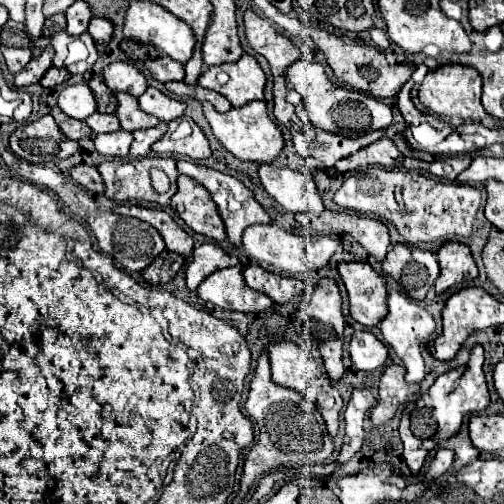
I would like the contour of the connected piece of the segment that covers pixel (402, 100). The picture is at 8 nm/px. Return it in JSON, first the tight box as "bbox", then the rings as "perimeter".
{"bbox":[397,82,421,126],"perimeter":[[[407,82],[407,84],[403,86],[403,90],[399,92],[399,100],[397,100],[397,104],[399,104],[399,110],[401,110],[401,114],[403,114],[403,118],[407,120],[407,126],[411,124],[413,116],[421,114],[421,112],[419,112],[417,108],[415,108],[413,100],[411,100],[411,86],[413,86],[413,82]]]}

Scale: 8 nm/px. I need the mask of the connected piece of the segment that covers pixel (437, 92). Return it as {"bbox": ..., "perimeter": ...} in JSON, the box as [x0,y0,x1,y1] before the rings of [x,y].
{"bbox":[419,62,489,122],"perimeter":[[[449,62],[431,70],[419,88],[419,100],[425,104],[425,108],[433,110],[439,118],[445,120],[461,118],[465,122],[483,122],[485,118],[489,118],[489,114],[481,106],[481,74],[471,66]]]}

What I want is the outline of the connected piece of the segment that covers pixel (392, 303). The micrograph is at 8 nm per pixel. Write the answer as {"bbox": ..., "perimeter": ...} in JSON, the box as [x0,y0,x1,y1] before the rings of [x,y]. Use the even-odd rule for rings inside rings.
{"bbox":[379,290,435,382],"perimeter":[[[391,290],[389,298],[387,298],[387,316],[381,320],[379,330],[383,334],[383,340],[397,352],[397,356],[403,360],[403,366],[407,368],[407,382],[421,382],[425,376],[423,370],[423,356],[421,356],[421,348],[425,342],[435,338],[435,320],[431,316],[429,310],[425,310],[423,306],[419,306],[415,300],[405,298],[405,294],[401,294],[399,290]]]}

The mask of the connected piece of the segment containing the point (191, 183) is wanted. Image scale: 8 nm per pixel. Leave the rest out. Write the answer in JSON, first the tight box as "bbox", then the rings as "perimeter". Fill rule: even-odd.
{"bbox":[171,174,225,240],"perimeter":[[[183,174],[179,176],[177,184],[179,190],[171,198],[171,208],[179,214],[179,218],[197,234],[209,236],[213,240],[223,240],[225,226],[207,188]]]}

